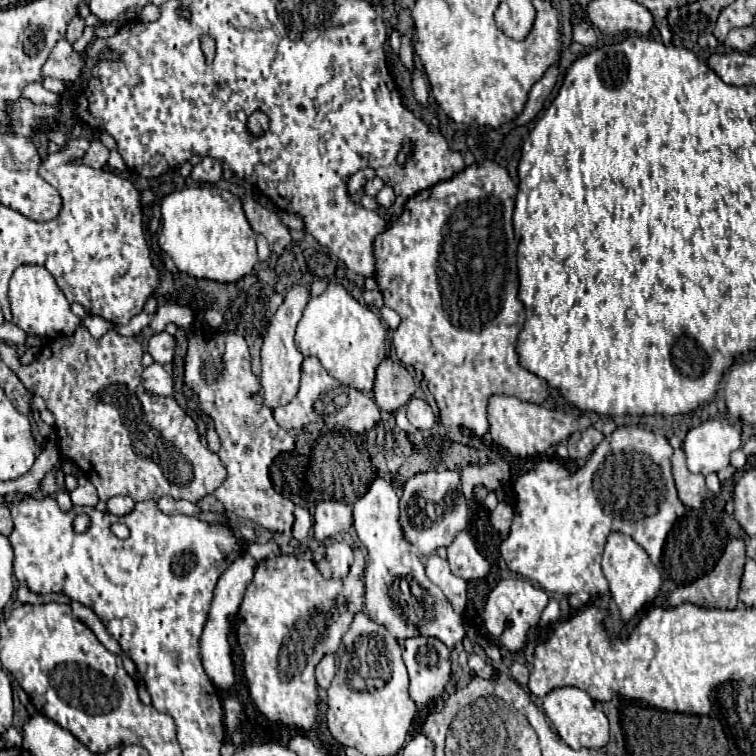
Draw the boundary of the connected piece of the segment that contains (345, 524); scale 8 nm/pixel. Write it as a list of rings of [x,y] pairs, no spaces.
[[[322,501],[314,511],[314,537],[318,541],[352,527],[352,509],[340,501]]]

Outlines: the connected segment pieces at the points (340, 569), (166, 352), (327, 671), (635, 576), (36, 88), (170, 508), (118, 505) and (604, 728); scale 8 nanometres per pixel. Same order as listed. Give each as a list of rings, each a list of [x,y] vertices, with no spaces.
[[[332,541],[326,547],[326,555],[322,561],[316,561],[316,567],[322,575],[332,575],[336,579],[344,577],[352,563],[352,547],[344,541]]]
[[[166,331],[156,333],[156,335],[148,341],[148,353],[150,353],[152,359],[154,359],[156,363],[160,363],[160,365],[172,363],[174,347],[176,347],[176,341],[174,341],[174,337],[168,335]]]
[[[326,655],[316,667],[316,683],[322,689],[328,689],[334,679],[334,655]]]
[[[622,533],[608,535],[604,557],[602,557],[602,571],[610,583],[612,599],[616,601],[624,621],[632,619],[636,611],[640,611],[648,601],[652,601],[662,585],[661,573],[658,567],[650,561],[646,551],[642,551],[642,547],[638,547],[638,543],[634,543],[634,539],[630,539],[628,535],[622,535]]]
[[[40,81],[38,83],[30,83],[26,89],[23,89],[22,96],[36,104],[46,103],[59,106],[60,102],[60,97],[50,91],[46,91]]]
[[[162,497],[157,501],[157,507],[167,515],[200,515],[200,507],[196,503],[190,503],[190,501],[176,501],[172,497]]]
[[[128,496],[112,497],[108,501],[108,513],[112,515],[126,515],[134,508],[135,502]]]
[[[558,687],[552,689],[546,697],[544,697],[544,713],[548,715],[548,719],[552,721],[552,727],[558,731],[558,735],[572,747],[572,749],[598,749],[604,747],[608,741],[608,719],[606,715],[596,709],[594,701],[590,699],[590,695],[578,687]]]

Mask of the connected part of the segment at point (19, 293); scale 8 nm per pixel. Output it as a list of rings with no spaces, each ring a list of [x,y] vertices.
[[[22,265],[14,271],[10,279],[10,307],[14,323],[26,335],[38,337],[58,337],[58,335],[72,335],[78,327],[80,319],[70,311],[70,303],[66,301],[64,293],[60,291],[56,279],[40,265]]]

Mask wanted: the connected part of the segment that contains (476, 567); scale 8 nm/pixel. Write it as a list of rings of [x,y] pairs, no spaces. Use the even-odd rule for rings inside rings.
[[[460,531],[448,547],[448,563],[454,575],[470,581],[482,579],[488,573],[488,561],[478,553],[468,531]]]

